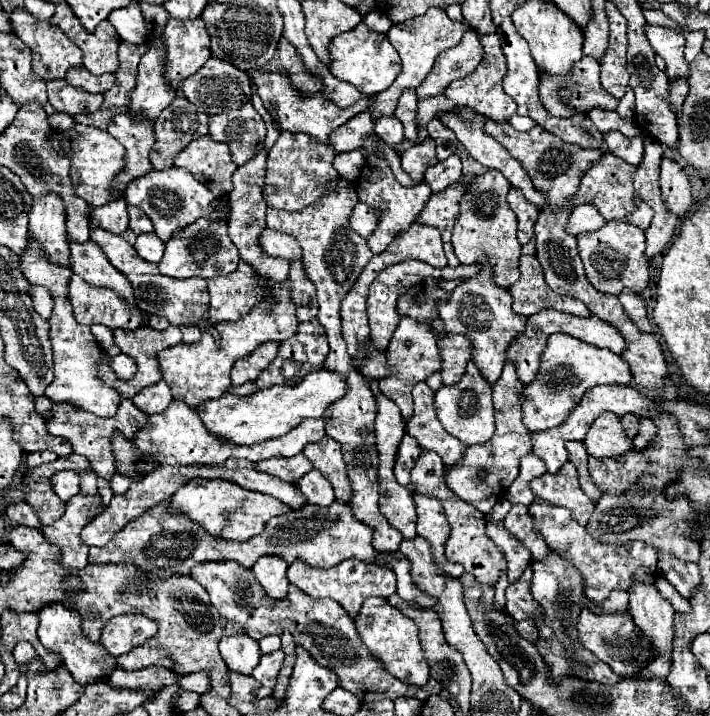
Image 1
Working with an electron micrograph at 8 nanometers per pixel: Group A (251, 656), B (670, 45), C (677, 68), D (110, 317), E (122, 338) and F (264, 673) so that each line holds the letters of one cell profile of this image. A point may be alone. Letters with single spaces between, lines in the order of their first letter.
A
B C
D
E
F

